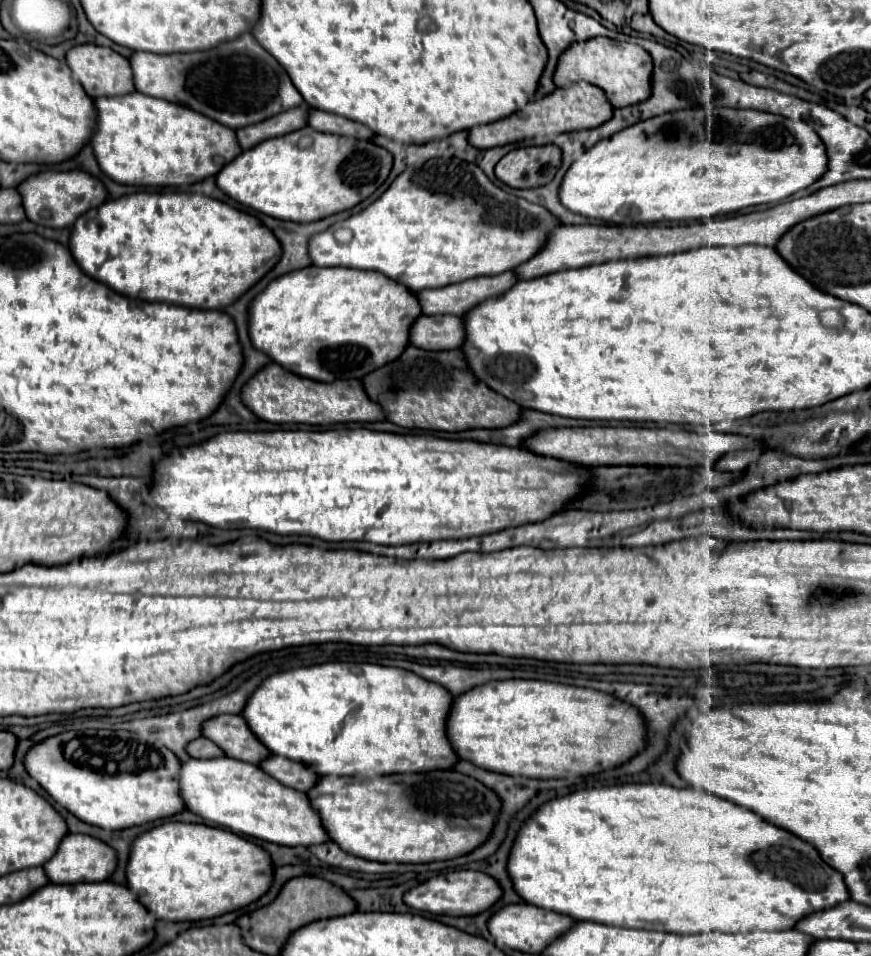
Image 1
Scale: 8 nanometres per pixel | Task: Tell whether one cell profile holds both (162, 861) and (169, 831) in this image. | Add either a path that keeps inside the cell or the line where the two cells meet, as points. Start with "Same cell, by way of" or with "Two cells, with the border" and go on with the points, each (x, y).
Same cell, by way of (163, 848), (171, 837)

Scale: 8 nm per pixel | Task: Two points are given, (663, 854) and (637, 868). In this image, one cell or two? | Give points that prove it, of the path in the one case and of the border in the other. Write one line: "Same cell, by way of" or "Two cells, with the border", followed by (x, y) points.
Same cell, by way of (651, 866)

